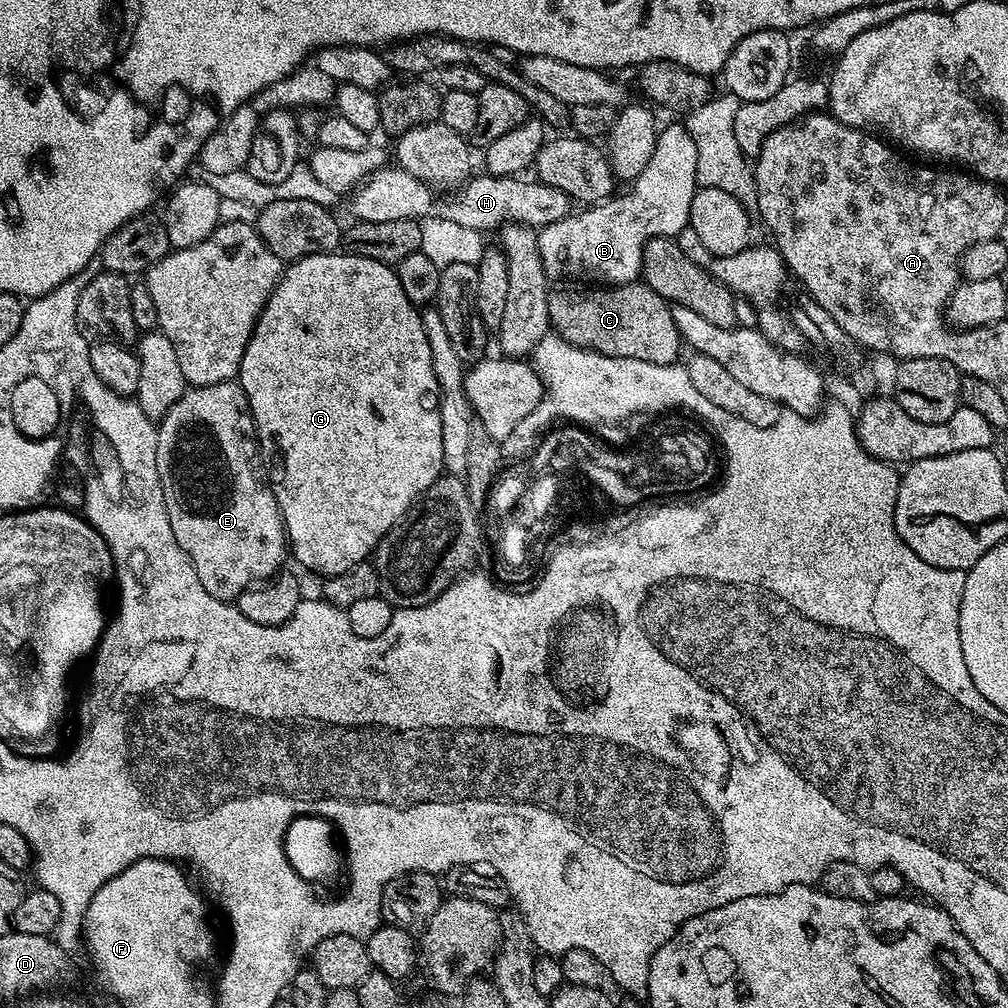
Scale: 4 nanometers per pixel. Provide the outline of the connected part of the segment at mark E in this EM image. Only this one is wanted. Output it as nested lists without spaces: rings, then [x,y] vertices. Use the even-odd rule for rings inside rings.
[[[227,380],[205,388],[189,387],[178,402],[170,406],[156,429],[158,474],[170,530],[174,530],[178,546],[182,546],[194,562],[202,586],[206,586],[214,598],[229,602],[234,602],[248,588],[271,580],[285,567],[284,559],[287,561],[290,556],[275,491],[264,485],[256,469],[256,448],[244,433],[247,412],[248,400],[238,382]]]

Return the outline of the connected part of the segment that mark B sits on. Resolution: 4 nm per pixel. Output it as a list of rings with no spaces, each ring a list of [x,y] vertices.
[[[683,123],[672,124],[669,128],[661,127],[656,138],[656,149],[646,162],[646,170],[631,181],[625,196],[619,194],[587,209],[588,220],[580,220],[576,228],[560,226],[556,232],[556,256],[545,255],[544,271],[549,277],[556,276],[589,276],[592,282],[607,282],[609,285],[630,284],[641,279],[644,270],[644,248],[654,236],[674,238],[681,230],[689,227],[690,206],[694,194],[698,191],[696,170],[698,168],[697,151],[694,140],[690,138]]]

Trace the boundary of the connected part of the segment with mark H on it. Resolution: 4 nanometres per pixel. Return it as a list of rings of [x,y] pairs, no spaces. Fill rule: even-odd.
[[[385,166],[380,171],[368,177],[363,184],[359,185],[351,193],[352,212],[357,221],[365,220],[366,222],[394,222],[395,220],[420,220],[429,214],[449,219],[450,222],[456,222],[459,226],[469,227],[483,234],[488,234],[493,230],[499,230],[506,224],[524,224],[528,228],[543,230],[543,228],[551,229],[553,226],[559,225],[568,216],[568,211],[574,207],[574,201],[571,196],[568,196],[562,190],[558,190],[554,186],[546,186],[537,182],[535,179],[520,180],[519,175],[513,174],[510,176],[489,176],[481,174],[481,176],[473,175],[459,189],[460,192],[453,200],[440,200],[436,204],[436,200],[432,197],[433,189],[429,185],[423,184],[418,178],[410,175],[405,168],[399,166]]]

